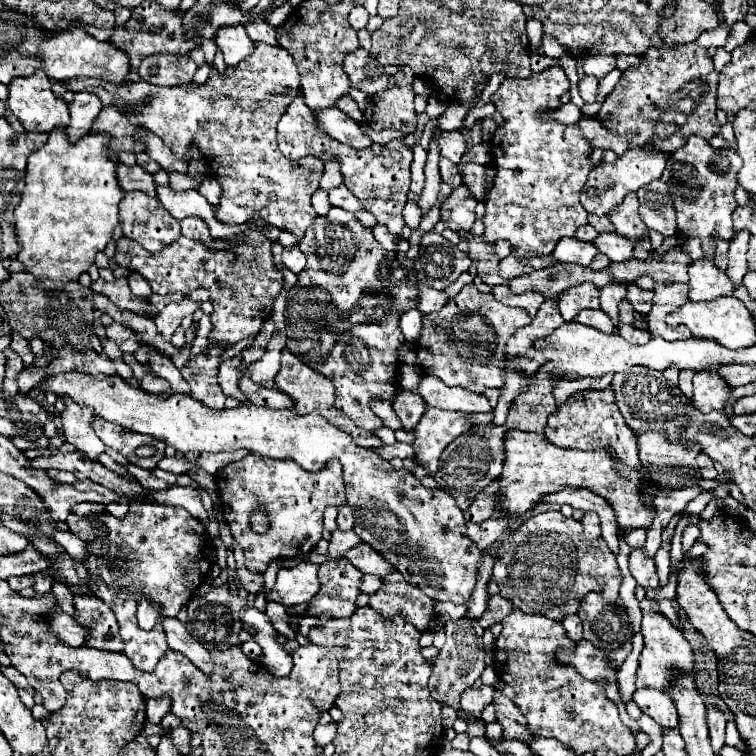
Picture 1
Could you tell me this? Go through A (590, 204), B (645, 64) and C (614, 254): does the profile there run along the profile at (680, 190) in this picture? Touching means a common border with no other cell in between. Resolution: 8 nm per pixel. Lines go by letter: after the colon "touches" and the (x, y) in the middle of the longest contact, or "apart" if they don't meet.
A: touches (665, 167)
B: touches (686, 141)
C: apart

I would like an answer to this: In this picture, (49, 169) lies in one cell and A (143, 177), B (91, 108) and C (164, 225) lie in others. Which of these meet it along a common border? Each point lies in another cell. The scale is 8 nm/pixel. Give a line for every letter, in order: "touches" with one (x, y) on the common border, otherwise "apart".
A: touches (117, 179)
B: touches (77, 139)
C: touches (118, 207)

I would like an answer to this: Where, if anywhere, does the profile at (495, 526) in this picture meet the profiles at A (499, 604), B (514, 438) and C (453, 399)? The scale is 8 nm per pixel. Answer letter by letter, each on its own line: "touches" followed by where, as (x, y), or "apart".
A: apart
B: touches (501, 517)
C: apart

